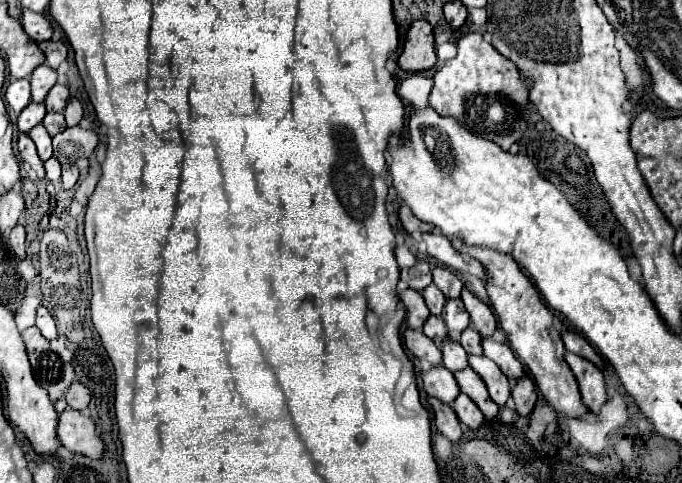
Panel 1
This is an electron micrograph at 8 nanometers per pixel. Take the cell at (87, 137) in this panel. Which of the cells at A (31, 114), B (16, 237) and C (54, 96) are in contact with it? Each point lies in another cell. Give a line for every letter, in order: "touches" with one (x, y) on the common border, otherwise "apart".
A: apart
B: apart
C: apart

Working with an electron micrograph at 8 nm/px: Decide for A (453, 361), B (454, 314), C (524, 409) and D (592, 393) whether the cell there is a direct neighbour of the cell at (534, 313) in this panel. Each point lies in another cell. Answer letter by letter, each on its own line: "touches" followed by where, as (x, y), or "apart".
A: apart
B: apart
C: touches (534, 383)
D: touches (576, 381)

